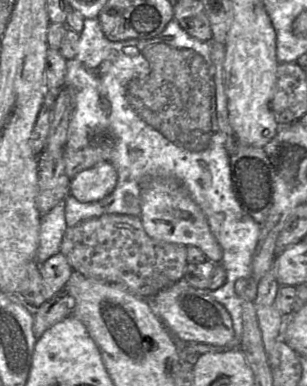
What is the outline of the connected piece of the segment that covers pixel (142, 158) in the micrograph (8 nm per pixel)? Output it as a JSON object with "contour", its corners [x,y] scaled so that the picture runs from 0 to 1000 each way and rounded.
{"contour":[[[287,47],[287,49],[274,49],[270,78],[261,85],[261,96],[257,96],[251,140],[248,140],[248,145],[241,150],[215,158],[215,176],[218,176],[218,181],[215,181],[215,194],[212,194],[212,205],[208,205],[208,223],[221,225],[235,236],[238,259],[241,259],[241,290],[238,290],[238,298],[235,298],[235,306],[231,306],[231,313],[228,313],[228,321],[225,321],[221,350],[218,350],[218,368],[215,368],[212,381],[208,381],[208,394],[215,394],[215,391],[218,394],[241,394],[241,391],[257,389],[264,381],[270,381],[277,376],[277,370],[280,370],[280,358],[287,355],[287,350],[293,347],[293,342],[342,342],[342,347],[358,347],[358,350],[368,352],[368,360],[375,365],[375,386],[371,386],[371,394],[365,399],[365,409],[355,417],[355,422],[362,422],[371,430],[371,435],[375,435],[375,440],[381,446],[381,453],[384,453],[384,464],[381,464],[381,477],[378,477],[371,492],[355,505],[349,505],[345,510],[339,510],[336,516],[329,516],[322,521],[290,523],[290,526],[264,526],[244,510],[238,510],[231,503],[221,503],[212,510],[208,521],[199,521],[179,536],[173,536],[153,554],[140,557],[134,562],[134,575],[130,575],[130,591],[127,591],[127,606],[124,606],[124,637],[121,637],[121,650],[117,650],[117,661],[114,661],[111,676],[124,687],[134,687],[160,666],[166,666],[176,658],[189,655],[192,648],[195,648],[195,635],[199,635],[199,627],[202,627],[202,619],[205,619],[205,611],[208,611],[208,604],[212,604],[218,588],[238,588],[248,580],[261,578],[264,573],[287,570],[287,567],[296,567],[296,565],[316,565],[316,562],[326,562],[326,560],[342,557],[342,554],[391,554],[391,557],[453,560],[456,562],[456,549],[459,549],[456,484],[459,484],[459,474],[472,464],[508,461],[508,459],[550,459],[550,461],[570,464],[570,466],[577,466],[580,472],[586,472],[599,482],[599,487],[612,495],[612,500],[619,503],[619,508],[632,518],[632,523],[651,536],[651,541],[658,544],[658,549],[664,552],[664,557],[668,557],[668,562],[674,567],[674,575],[678,575],[678,583],[684,588],[684,596],[687,596],[691,606],[697,609],[697,614],[704,617],[707,627],[713,630],[713,635],[717,635],[717,640],[723,645],[723,658],[726,661],[723,661],[723,674],[717,676],[717,684],[726,689],[726,694],[730,694],[733,705],[736,705],[736,725],[733,725],[730,736],[720,744],[678,756],[678,762],[700,780],[713,782],[739,803],[739,808],[746,811],[746,816],[752,821],[752,829],[756,829],[756,847],[759,847],[759,855],[762,855],[762,878],[775,878],[775,896],[782,896],[782,886],[785,886],[785,876],[788,876],[788,855],[792,855],[792,839],[788,839],[788,793],[792,793],[795,777],[785,769],[779,769],[772,764],[772,759],[765,756],[765,733],[769,733],[769,728],[775,723],[801,723],[808,728],[808,746],[811,746],[811,736],[814,736],[814,749],[818,749],[818,731],[834,731],[831,720],[824,715],[824,705],[821,705],[821,666],[824,666],[827,650],[831,650],[834,637],[837,637],[840,624],[844,624],[844,611],[847,611],[847,604],[850,604],[853,583],[847,578],[837,578],[831,570],[824,570],[824,565],[814,557],[808,557],[788,541],[788,536],[782,534],[782,528],[779,528],[775,518],[769,516],[769,510],[762,505],[762,497],[759,497],[756,459],[752,459],[752,427],[749,427],[749,402],[743,399],[743,394],[739,394],[739,389],[733,383],[736,358],[733,358],[733,350],[713,334],[713,326],[710,326],[710,319],[707,319],[707,303],[704,303],[700,174],[697,174],[697,166],[694,166],[691,153],[687,153],[684,111],[681,109],[668,109],[668,106],[651,106],[651,104],[645,104],[645,101],[619,93],[603,78],[596,78],[590,73],[590,67],[577,57],[577,52],[567,49],[567,47],[541,65],[541,70],[531,75],[531,80],[515,93],[508,93],[508,96],[498,96],[498,98],[489,98],[489,101],[427,101],[427,104],[410,104],[410,106],[368,109],[368,106],[352,104],[342,96],[332,75],[329,75],[329,62],[326,62],[319,47]]]}

